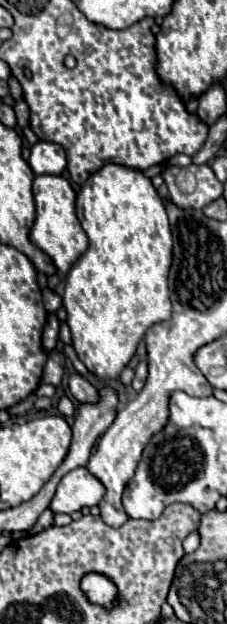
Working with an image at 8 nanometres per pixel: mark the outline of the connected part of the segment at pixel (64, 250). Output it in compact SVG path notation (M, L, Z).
M37 175L33 181L33 195L35 195L37 211L35 211L35 223L31 227L29 239L53 259L57 267L57 275L49 277L49 285L55 287L59 281L63 281L63 277L77 261L77 257L87 249L89 241L75 215L75 191L67 179L59 175Z

